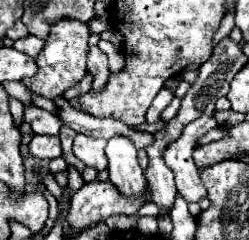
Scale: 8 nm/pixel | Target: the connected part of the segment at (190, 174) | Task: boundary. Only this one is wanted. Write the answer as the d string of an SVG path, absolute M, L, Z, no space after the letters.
M202 115L200 119L192 121L184 129L182 137L170 143L164 151L164 161L176 175L176 191L180 197L184 197L186 203L200 203L200 199L206 197L206 187L200 179L200 171L192 163L192 151L196 147L196 141L214 127L218 127L216 117Z

